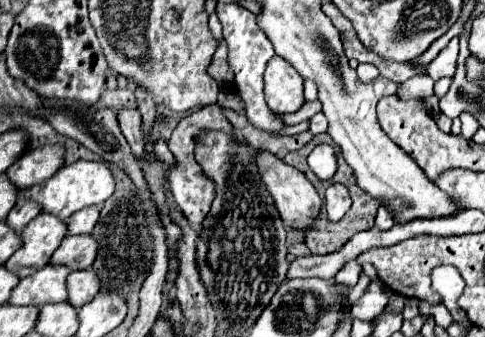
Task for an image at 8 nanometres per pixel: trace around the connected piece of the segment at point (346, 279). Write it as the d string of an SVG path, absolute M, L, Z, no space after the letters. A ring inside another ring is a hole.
M350 261L346 263L338 273L336 273L336 279L348 287L354 287L358 283L358 275L360 275L362 267L358 265L358 261Z

